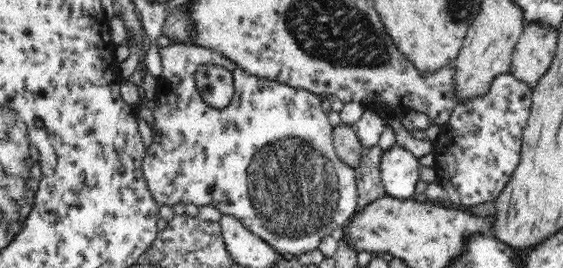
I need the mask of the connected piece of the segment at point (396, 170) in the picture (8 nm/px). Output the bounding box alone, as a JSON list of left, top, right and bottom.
[380,146,419,199]

